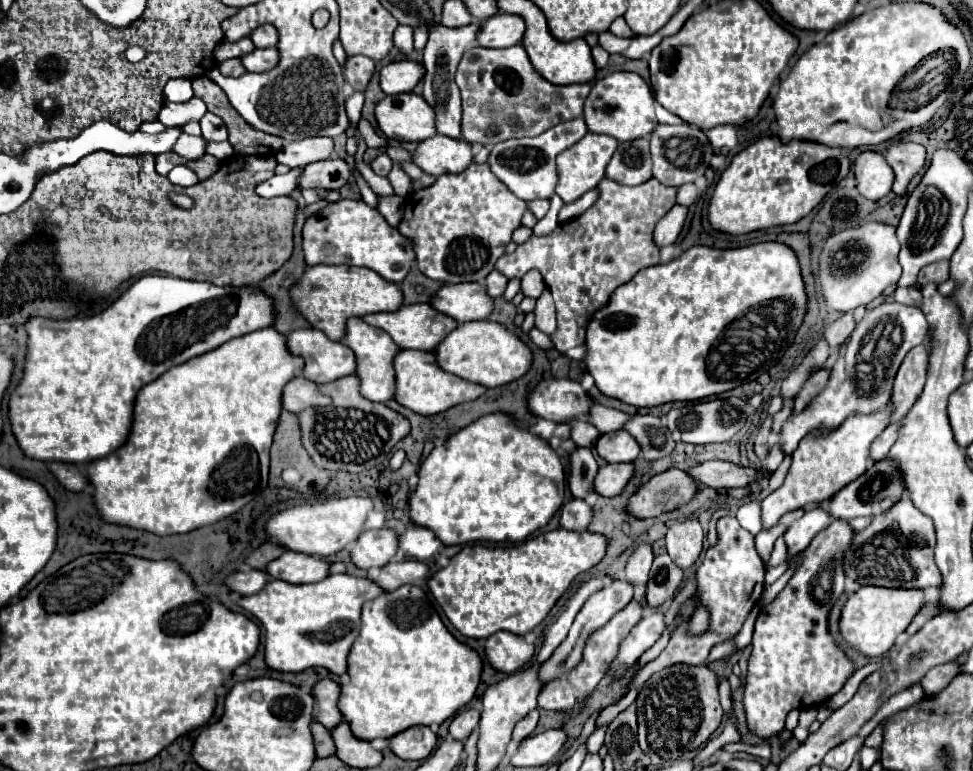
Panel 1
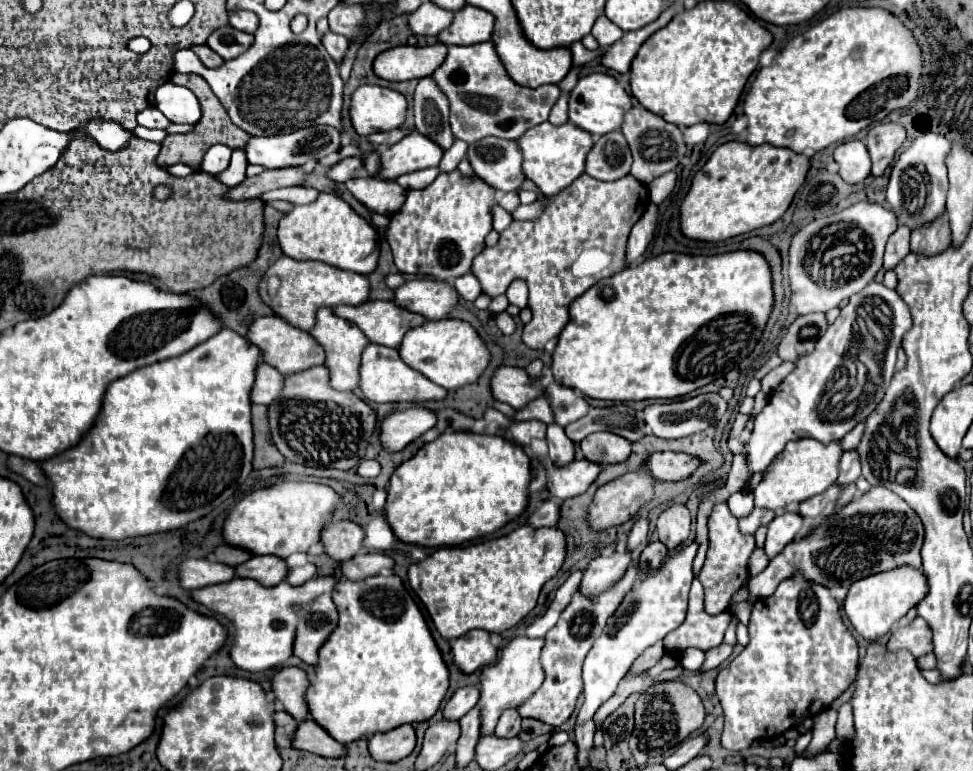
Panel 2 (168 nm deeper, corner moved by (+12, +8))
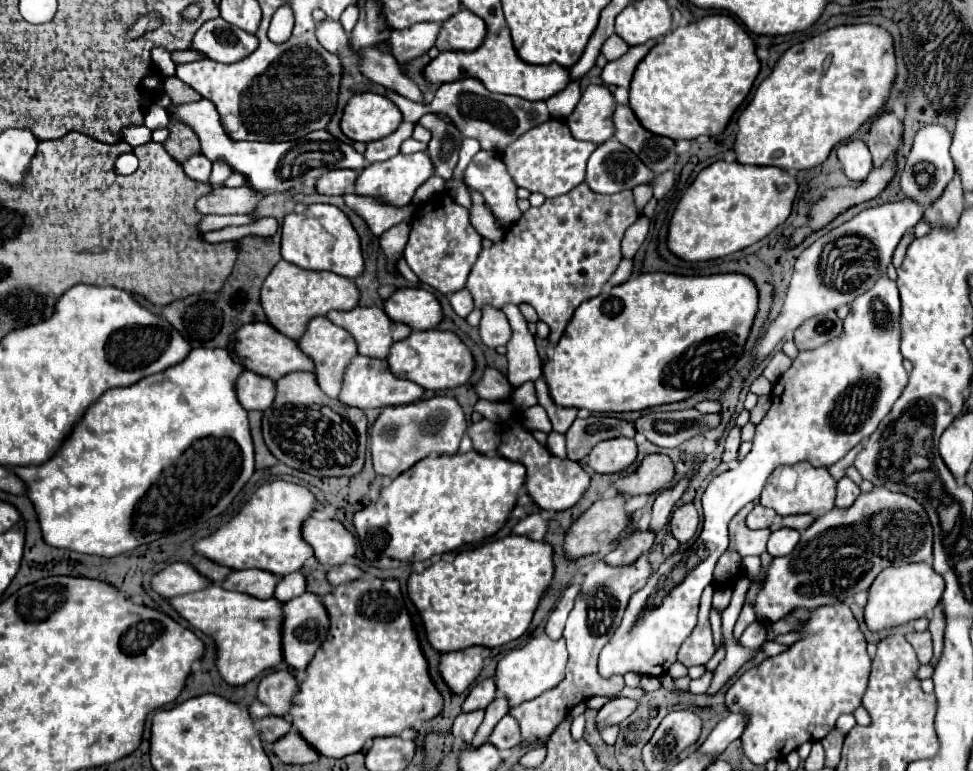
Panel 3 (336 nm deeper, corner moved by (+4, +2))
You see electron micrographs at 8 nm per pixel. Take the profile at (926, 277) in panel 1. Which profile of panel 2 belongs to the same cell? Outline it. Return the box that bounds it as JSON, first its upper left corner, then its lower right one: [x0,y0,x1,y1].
[910,210,950,254]

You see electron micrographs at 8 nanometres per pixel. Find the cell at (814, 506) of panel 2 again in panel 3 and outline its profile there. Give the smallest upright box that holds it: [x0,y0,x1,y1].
[782,514,816,530]

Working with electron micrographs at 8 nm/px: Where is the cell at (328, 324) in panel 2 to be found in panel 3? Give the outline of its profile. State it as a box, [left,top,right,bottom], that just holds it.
[298,316,358,398]

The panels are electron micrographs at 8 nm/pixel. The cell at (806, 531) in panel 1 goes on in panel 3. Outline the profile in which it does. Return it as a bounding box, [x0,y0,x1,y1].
[768,528,800,556]

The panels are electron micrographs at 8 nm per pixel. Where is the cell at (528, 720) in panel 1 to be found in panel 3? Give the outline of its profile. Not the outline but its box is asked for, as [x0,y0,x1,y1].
[488,716,522,750]

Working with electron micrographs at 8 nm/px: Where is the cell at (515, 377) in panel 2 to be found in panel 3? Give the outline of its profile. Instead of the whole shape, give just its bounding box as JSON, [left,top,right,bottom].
[476,368,514,402]

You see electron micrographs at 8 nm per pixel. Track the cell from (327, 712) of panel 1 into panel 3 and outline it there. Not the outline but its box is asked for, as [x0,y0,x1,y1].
[258,672,298,716]

